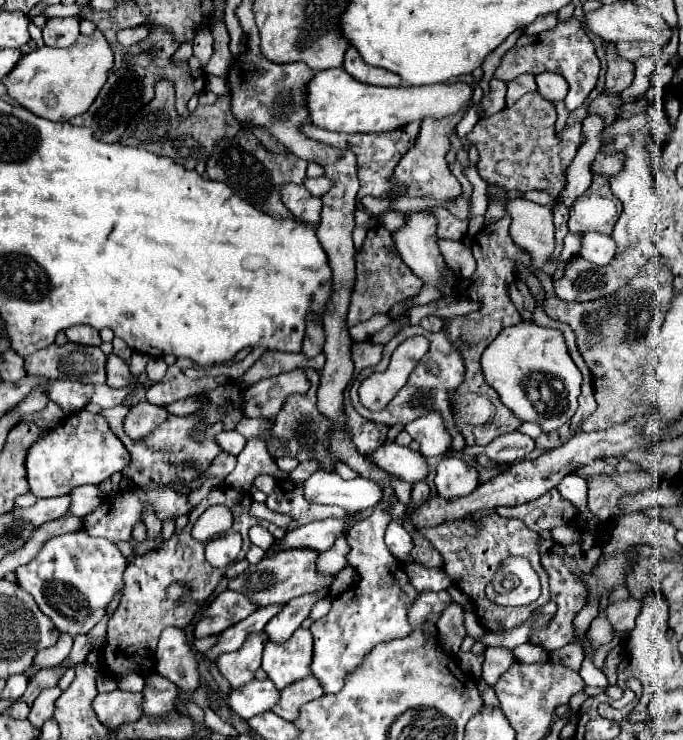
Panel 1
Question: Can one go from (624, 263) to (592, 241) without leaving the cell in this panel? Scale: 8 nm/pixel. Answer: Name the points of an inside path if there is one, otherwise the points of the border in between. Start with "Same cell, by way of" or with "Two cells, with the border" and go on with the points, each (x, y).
Two cells, with the border (579, 255), (581, 258), (597, 266), (606, 266), (616, 256)

